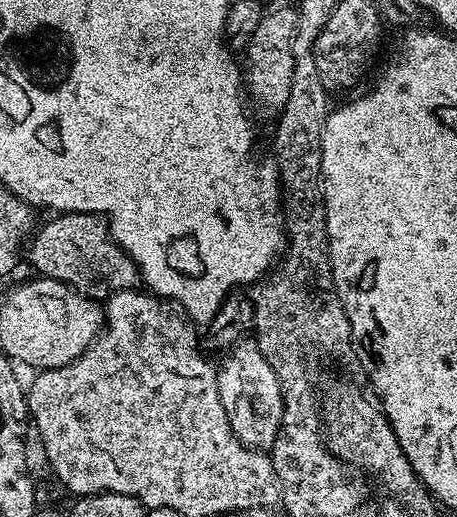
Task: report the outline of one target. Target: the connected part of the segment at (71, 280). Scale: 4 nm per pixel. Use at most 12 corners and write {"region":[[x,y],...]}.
{"region":[[62,213],[32,234],[29,261],[88,294],[137,289],[137,264],[104,217]]}

